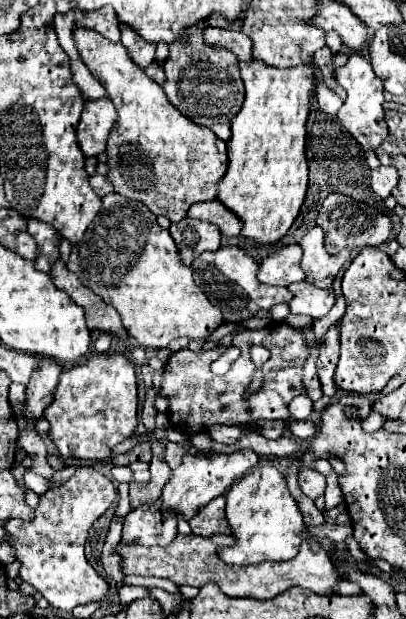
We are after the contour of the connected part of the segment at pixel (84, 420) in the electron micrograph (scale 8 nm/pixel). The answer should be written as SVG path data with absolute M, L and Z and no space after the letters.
M95 354L89 360L65 370L61 374L55 400L43 412L51 424L51 438L63 458L75 456L85 460L109 460L111 450L131 436L137 428L137 378L135 364L123 354Z

